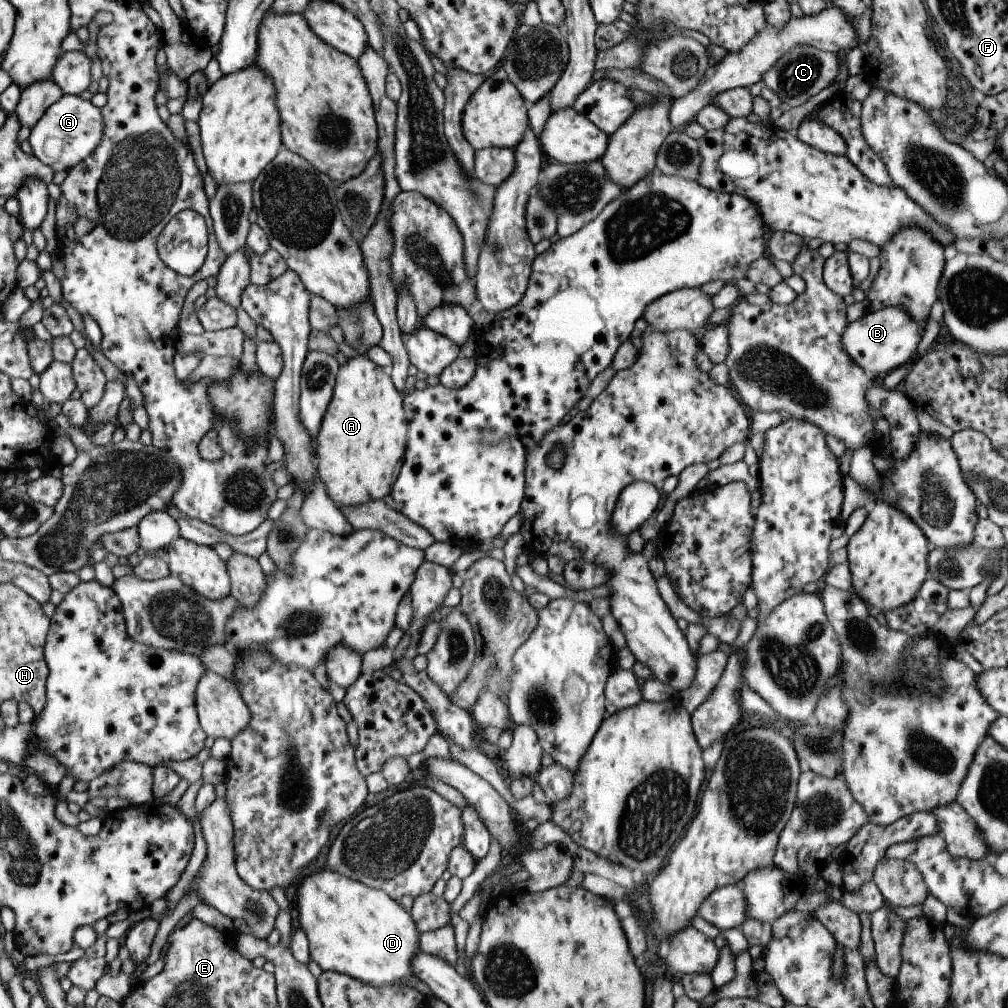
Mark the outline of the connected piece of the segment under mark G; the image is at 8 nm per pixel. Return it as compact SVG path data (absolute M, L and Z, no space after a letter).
M63 95L47 107L41 118L30 128L27 146L54 172L67 172L72 166L89 156L102 137L102 114L100 109L76 95Z

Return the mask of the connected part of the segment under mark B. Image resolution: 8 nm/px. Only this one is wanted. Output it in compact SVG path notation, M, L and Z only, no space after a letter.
M885 307L876 311L868 310L862 317L853 322L848 322L840 338L840 345L843 352L855 363L863 372L872 379L880 379L879 374L885 375L896 368L906 366L915 352L917 343L921 337L921 329L909 318L906 312L899 307Z

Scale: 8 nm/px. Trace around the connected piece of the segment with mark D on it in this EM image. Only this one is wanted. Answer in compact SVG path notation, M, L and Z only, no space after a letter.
M324 868L320 872L315 872L305 876L298 882L296 888L296 908L297 908L297 922L300 924L301 930L305 933L308 940L308 953L310 960L313 960L322 971L335 971L338 973L345 973L350 977L356 978L361 982L367 983L374 987L383 985L405 985L406 978L413 977L410 969L410 958L419 952L418 950L418 930L415 928L414 922L411 920L410 914L403 910L398 902L391 900L385 892L381 889L372 889L365 886L362 882L347 878L342 874L333 872Z

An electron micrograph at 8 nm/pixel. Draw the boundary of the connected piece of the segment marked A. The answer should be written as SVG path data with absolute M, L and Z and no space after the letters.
M364 354L351 357L338 367L332 389L331 400L313 442L318 478L337 508L381 500L391 492L406 447L406 418L399 391L393 386L388 369L375 365Z

